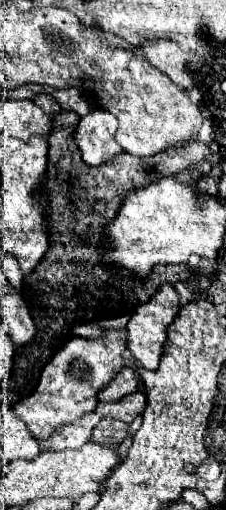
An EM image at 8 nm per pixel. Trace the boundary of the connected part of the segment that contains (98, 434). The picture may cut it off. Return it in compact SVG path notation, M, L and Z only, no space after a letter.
M106 418L106 420L102 420L102 424L94 426L94 430L92 430L92 442L104 444L104 446L120 446L120 442L124 442L124 440L130 438L128 428L130 428L128 424L122 424L118 420Z

